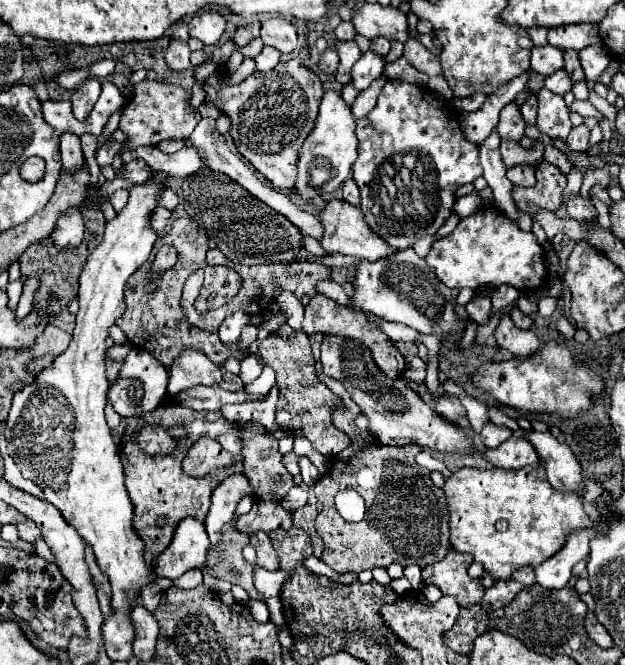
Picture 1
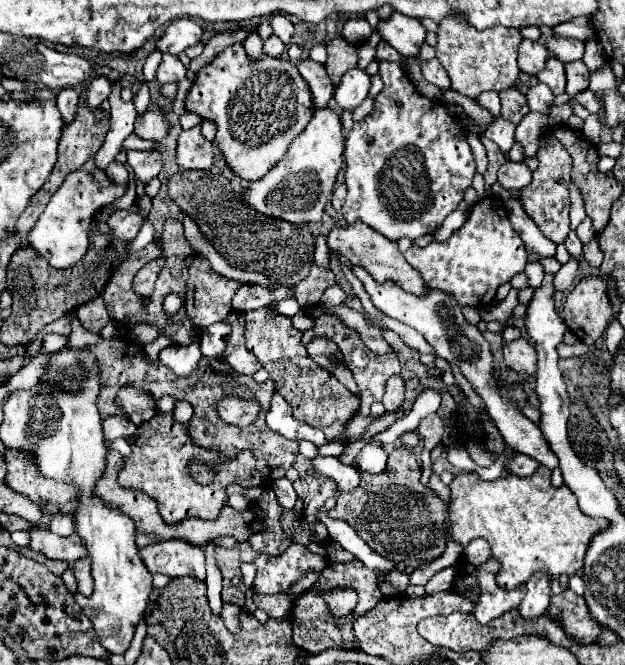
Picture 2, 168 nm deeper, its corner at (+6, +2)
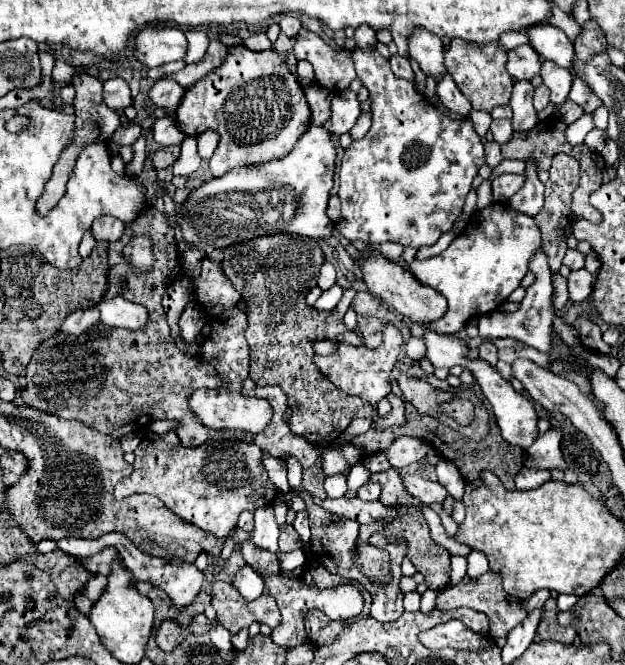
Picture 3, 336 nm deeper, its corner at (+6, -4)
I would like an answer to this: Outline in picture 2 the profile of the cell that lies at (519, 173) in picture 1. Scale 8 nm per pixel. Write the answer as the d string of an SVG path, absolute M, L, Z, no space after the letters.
M505 162L499 168L499 184L503 188L525 188L531 184L531 170L525 162Z

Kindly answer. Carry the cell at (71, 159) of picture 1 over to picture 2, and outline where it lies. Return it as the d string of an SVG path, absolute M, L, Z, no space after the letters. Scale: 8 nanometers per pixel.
M63 88L63 90L59 92L59 96L57 96L57 106L59 106L59 112L61 112L65 124L69 124L69 122L75 118L77 102L79 102L79 94L77 94L73 88Z

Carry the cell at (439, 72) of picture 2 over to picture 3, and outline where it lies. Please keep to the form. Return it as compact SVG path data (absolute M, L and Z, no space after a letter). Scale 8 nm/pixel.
M441 74L441 78L437 78L437 96L439 96L441 104L453 112L459 112L463 116L467 116L471 112L469 100L461 94L461 90L457 88L457 84L453 82L453 78L449 74Z

